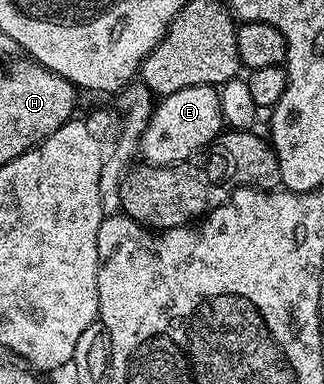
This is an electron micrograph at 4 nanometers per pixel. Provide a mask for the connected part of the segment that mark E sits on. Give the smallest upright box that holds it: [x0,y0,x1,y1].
[138,84,224,168]

